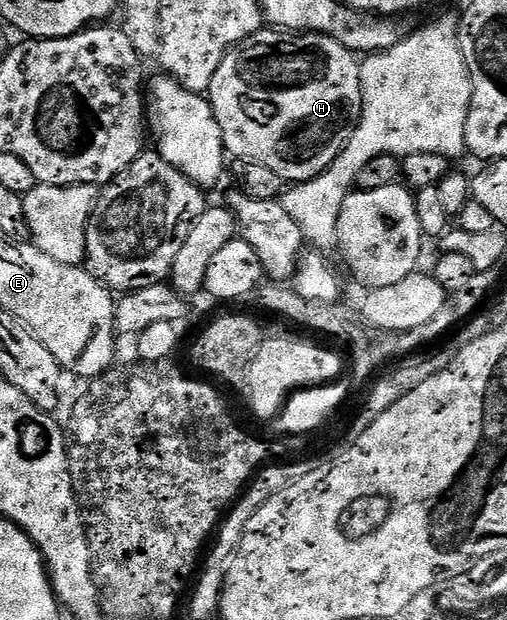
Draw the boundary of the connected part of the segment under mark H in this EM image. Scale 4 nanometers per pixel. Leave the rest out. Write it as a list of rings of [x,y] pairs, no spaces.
[[[263,30],[250,37],[249,40],[242,41],[240,46],[229,49],[212,78],[208,93],[214,117],[220,126],[222,145],[225,146],[227,153],[239,160],[251,160],[252,162],[260,162],[260,166],[268,166],[268,170],[280,174],[283,182],[316,179],[321,172],[326,171],[329,164],[344,150],[345,144],[350,141],[352,134],[358,129],[364,99],[364,89],[360,86],[360,61],[358,60],[359,57],[355,53],[349,52],[343,44],[327,36],[322,36],[318,32],[291,34],[281,30]]]

